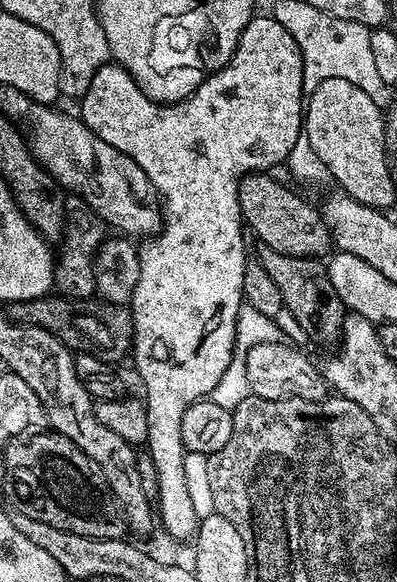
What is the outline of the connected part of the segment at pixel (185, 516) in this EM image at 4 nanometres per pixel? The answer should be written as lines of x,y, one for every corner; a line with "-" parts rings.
254,16
247,24
231,60
222,70
216,70
214,74
203,84
197,86
197,91
184,98
182,102
171,102
162,104
153,102
142,90
139,84
135,84
132,76
124,68
116,64
106,64
95,72
95,77
91,80
91,85
87,87
87,92
79,99
79,117
81,121
99,136
99,140
107,140
111,148
119,148
151,180
154,191
163,207
163,225
156,236
142,241
139,246
139,284
135,284
135,292
131,309
133,312
133,348
131,351
131,362
137,365
137,374
141,377
141,382
145,385
145,411
147,412
147,440
144,445
147,447
147,453
151,460
155,460
155,472
159,476
159,500
157,506
159,509
159,522
165,525
165,530
173,538
192,539
197,533
198,518
195,516
195,508
191,504
191,495
187,492
187,475
183,472
183,460
187,456
185,445
183,444
183,412
192,402
199,402
208,399
213,390
223,380
223,372
227,372
227,364
231,364
233,359
233,345
237,335
237,317
239,308
244,299
244,268
246,259
246,250
243,244
243,223
241,220
241,209
239,208
239,184
246,174
255,174
258,172
269,172
286,161
289,153
295,148
295,144
303,137
303,56
287,28
279,24
271,16

